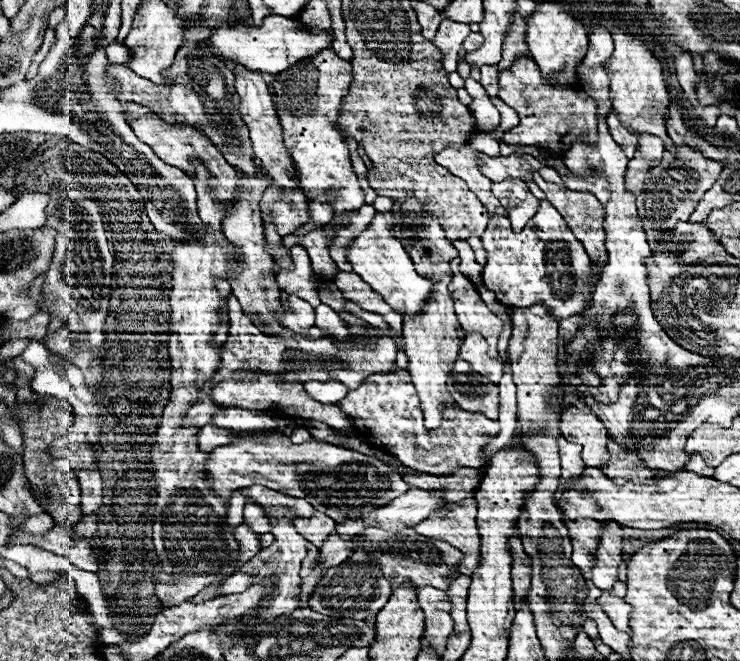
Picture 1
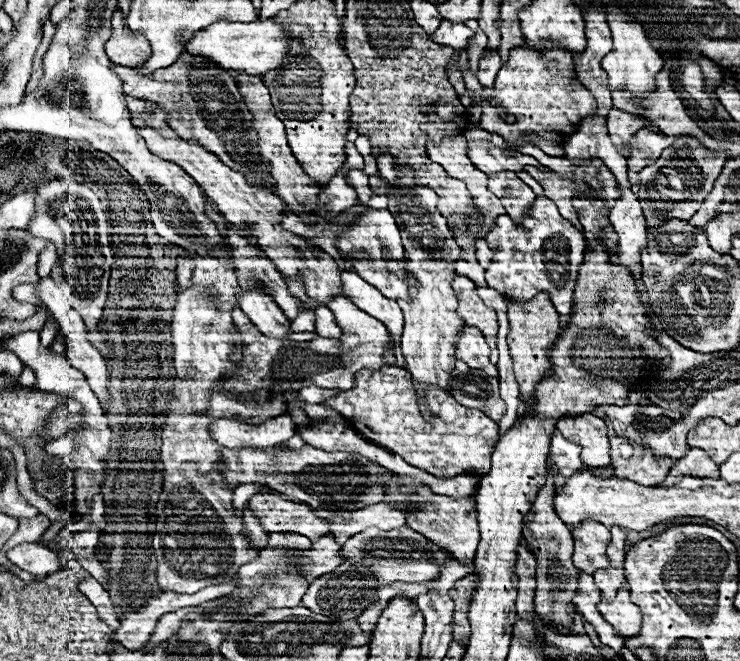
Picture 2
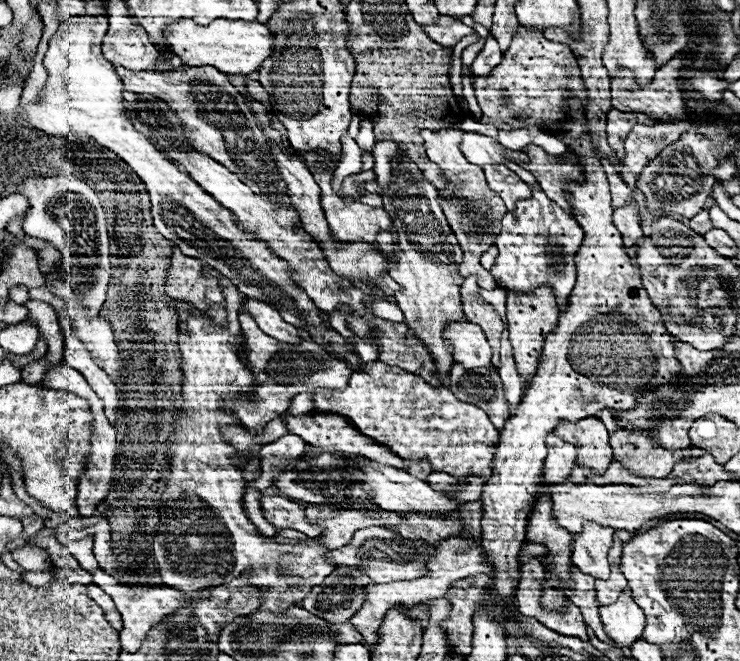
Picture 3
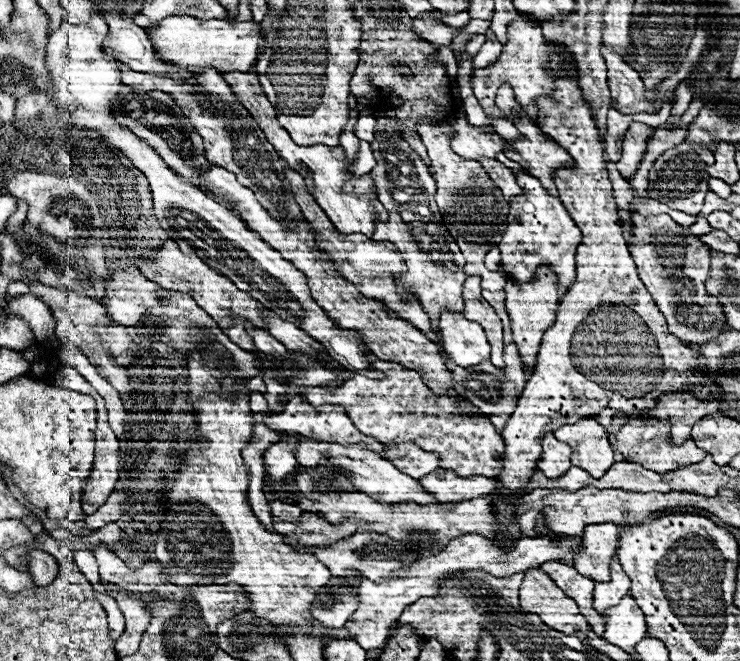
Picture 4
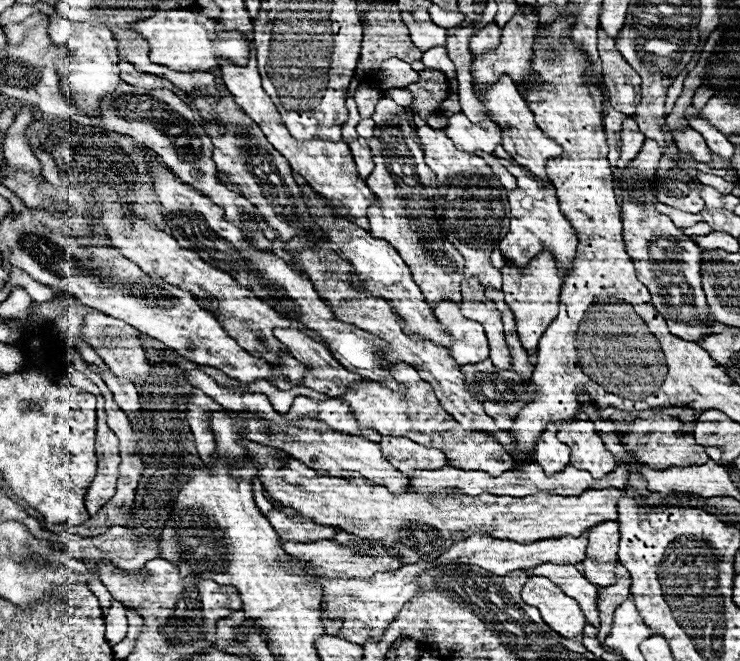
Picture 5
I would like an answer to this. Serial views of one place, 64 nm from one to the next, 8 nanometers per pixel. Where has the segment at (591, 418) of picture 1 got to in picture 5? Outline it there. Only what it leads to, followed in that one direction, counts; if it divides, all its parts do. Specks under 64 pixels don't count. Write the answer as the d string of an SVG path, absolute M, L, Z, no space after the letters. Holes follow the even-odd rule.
M576 420L564 424L558 430L558 440L562 440L572 448L570 464L574 468L582 468L590 472L594 478L602 478L610 474L616 466L614 456L604 446L592 420Z

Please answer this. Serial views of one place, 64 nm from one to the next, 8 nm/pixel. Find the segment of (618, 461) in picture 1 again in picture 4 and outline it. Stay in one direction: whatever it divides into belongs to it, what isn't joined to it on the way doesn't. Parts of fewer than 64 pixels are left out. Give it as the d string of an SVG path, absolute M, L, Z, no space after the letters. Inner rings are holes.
M630 420L626 426L622 426L618 432L616 432L616 442L614 442L614 448L616 452L620 452L624 456L626 462L636 462L636 464L642 464L646 470L652 470L652 472L658 472L658 474L666 474L670 470L674 470L676 466L684 466L684 464L696 464L700 462L708 452L698 448L694 444L694 440L688 440L684 442L682 446L674 446L670 444L668 440L668 430L670 430L670 424L666 424L666 420Z

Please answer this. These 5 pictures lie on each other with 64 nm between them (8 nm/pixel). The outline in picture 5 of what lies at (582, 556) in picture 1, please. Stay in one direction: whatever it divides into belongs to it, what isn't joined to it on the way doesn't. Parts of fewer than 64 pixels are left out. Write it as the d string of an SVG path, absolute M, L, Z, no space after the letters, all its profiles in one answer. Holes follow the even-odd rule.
M602 522L588 530L586 560L582 574L596 586L614 584L614 566L618 562L618 522Z

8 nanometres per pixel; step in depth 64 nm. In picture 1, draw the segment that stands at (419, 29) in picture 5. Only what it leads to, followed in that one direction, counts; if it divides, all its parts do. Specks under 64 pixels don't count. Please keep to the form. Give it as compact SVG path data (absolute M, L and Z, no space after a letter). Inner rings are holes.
M444 18L440 28L438 28L438 34L436 38L432 40L440 52L442 52L442 66L446 72L454 72L456 70L456 58L458 58L458 50L462 48L464 40L468 38L470 34L470 26L468 24L460 24L460 22L454 22L454 20L448 20Z

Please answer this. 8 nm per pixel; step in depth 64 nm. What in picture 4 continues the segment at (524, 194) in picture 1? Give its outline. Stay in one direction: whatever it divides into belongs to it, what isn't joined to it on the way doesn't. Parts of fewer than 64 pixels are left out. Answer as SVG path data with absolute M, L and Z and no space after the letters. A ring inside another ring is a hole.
M486 160L486 162L482 162L482 166L486 168L490 180L496 184L496 188L502 190L506 202L510 202L512 196L518 196L518 194L524 192L524 190L518 186L518 182L516 182L514 172L512 172L510 168L506 168L502 162L498 162L498 160Z

